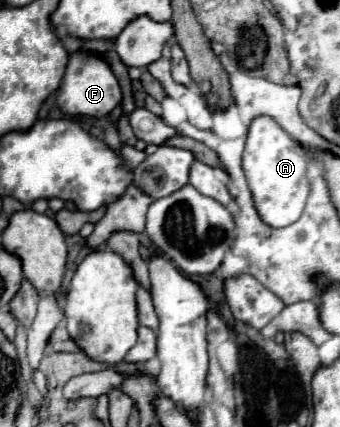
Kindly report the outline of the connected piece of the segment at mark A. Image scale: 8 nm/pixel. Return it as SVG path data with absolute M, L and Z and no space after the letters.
M259 117L251 123L243 151L243 171L253 193L255 207L267 225L287 227L301 217L309 195L307 155L303 147L273 119Z

